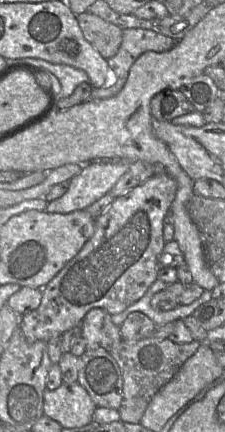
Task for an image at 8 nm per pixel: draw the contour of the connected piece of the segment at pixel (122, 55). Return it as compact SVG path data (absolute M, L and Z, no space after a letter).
M130 28L122 30L122 42L118 52L107 59L110 69L116 75L116 82L110 86L93 88L86 101L106 99L115 96L124 86L129 70L136 59L146 51L164 52L176 41L153 30Z

